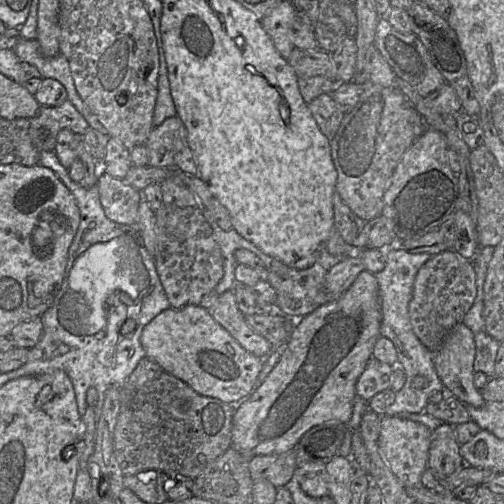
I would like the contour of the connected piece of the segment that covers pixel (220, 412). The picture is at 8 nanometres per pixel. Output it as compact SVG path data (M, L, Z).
M164 371L135 392L124 392L121 388L114 449L122 473L175 471L194 480L210 462L231 447L233 412L231 405L198 394Z

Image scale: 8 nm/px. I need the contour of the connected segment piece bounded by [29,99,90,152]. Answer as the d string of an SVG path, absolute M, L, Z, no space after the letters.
M68 99L59 106L41 106L29 122L29 133L39 152L54 151L57 135L62 129L68 129L76 135L83 136L90 127Z

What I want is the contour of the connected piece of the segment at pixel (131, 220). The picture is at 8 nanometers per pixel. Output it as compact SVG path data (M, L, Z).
M104 171L99 174L97 185L107 218L119 224L137 225L142 192Z

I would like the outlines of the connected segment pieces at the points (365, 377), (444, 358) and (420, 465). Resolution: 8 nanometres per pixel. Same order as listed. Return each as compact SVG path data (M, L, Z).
M370 358L355 385L357 399L369 401L377 393L390 389L392 366Z
M456 324L434 352L436 373L447 390L465 405L481 407L485 401L473 379L476 354L474 334L465 324Z
M396 415L382 416L380 420L379 448L393 474L404 488L420 488L421 477L427 468L431 433L425 425Z

